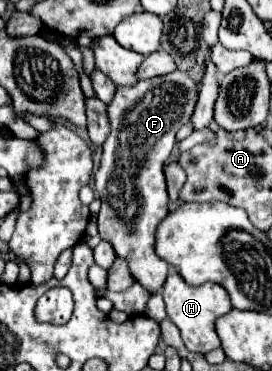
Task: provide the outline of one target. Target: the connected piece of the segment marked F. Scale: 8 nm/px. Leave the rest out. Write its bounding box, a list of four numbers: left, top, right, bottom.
[96,71,198,295]

